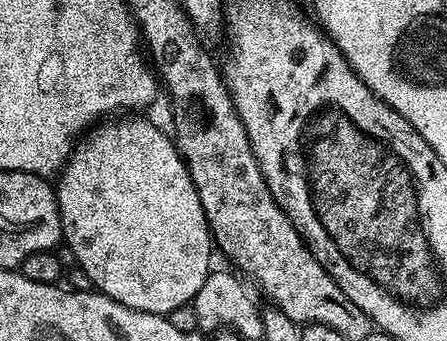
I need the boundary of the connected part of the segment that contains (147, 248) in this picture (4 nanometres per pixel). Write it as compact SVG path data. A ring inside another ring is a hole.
M127 114L122 118L111 118L98 126L92 127L86 133L82 143L76 147L75 151L71 153L71 157L67 159L62 172L58 173L57 183L54 185L55 197L57 198L57 206L61 214L61 226L63 227L62 243L73 250L73 254L76 256L76 265L83 268L85 274L89 274L92 285L104 296L113 298L133 310L166 316L167 313L177 310L177 306L192 303L197 290L201 290L208 272L212 271L213 268L213 264L211 264L213 237L210 228L207 227L201 198L193 186L193 178L189 174L186 162L183 161L178 148L175 146L174 139L170 135L167 137L153 121L142 120L141 117L142 115L139 114Z

